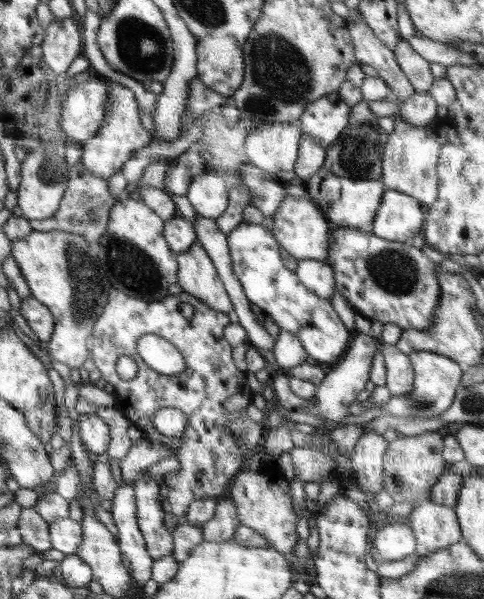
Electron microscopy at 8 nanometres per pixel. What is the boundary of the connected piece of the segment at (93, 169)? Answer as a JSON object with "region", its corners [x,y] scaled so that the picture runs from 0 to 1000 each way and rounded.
{"region":[[[213,132],[213,135],[225,144],[219,190],[202,224],[174,240],[167,272],[182,287],[223,301],[252,284],[256,270],[273,264],[277,250],[310,242],[310,224],[289,205],[287,174],[279,157],[267,147],[227,132]]]}

